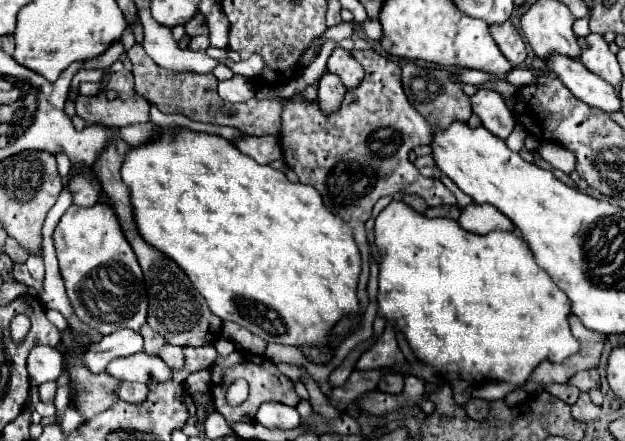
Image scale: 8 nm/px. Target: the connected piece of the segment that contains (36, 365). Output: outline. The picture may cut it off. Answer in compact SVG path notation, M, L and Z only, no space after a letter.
M35 346L27 358L27 368L33 386L41 386L43 382L55 382L63 372L61 350L51 346Z

